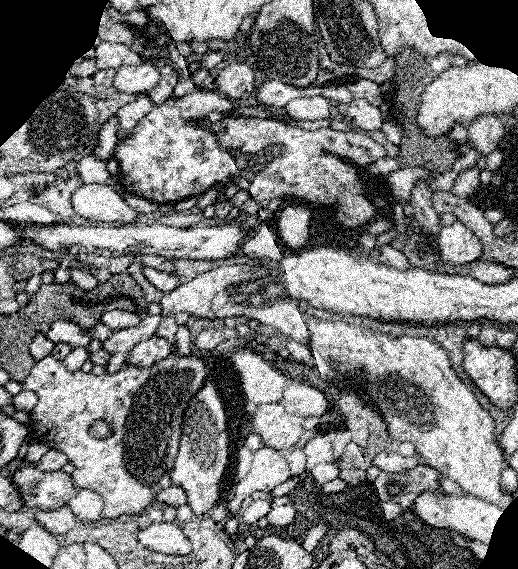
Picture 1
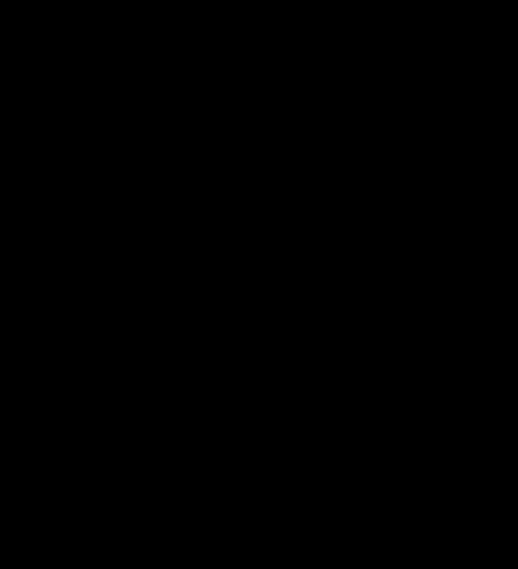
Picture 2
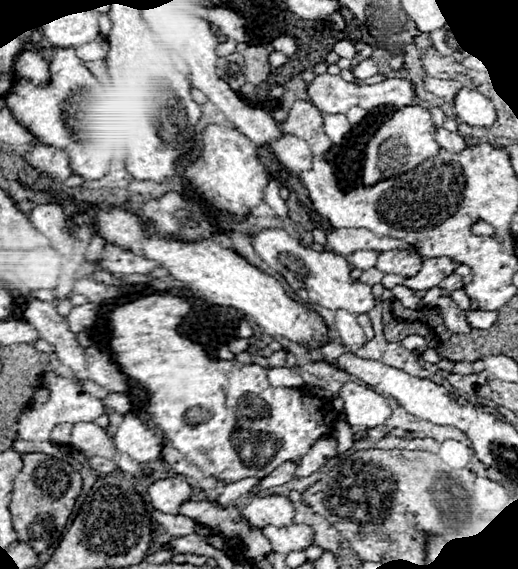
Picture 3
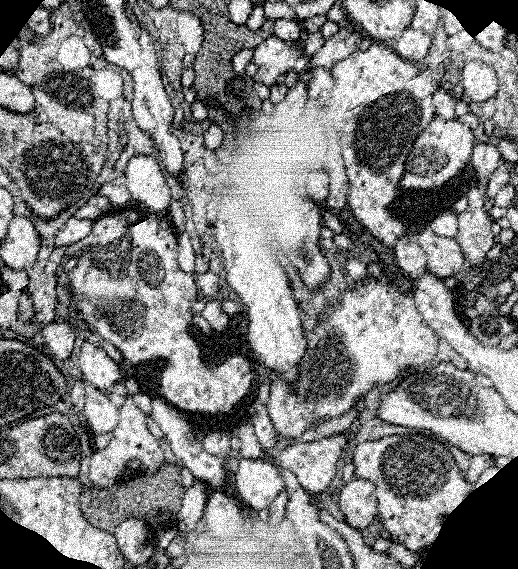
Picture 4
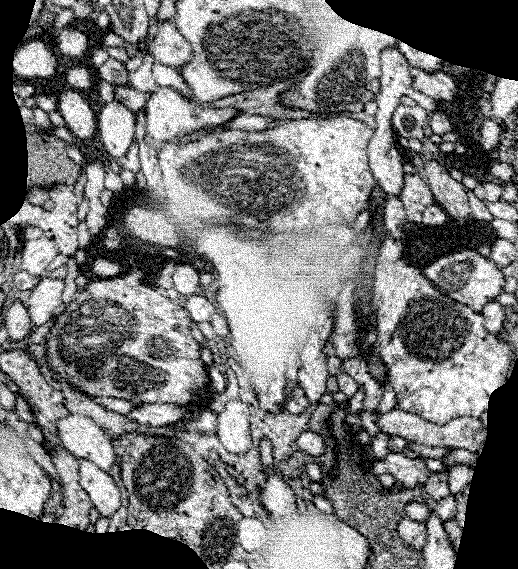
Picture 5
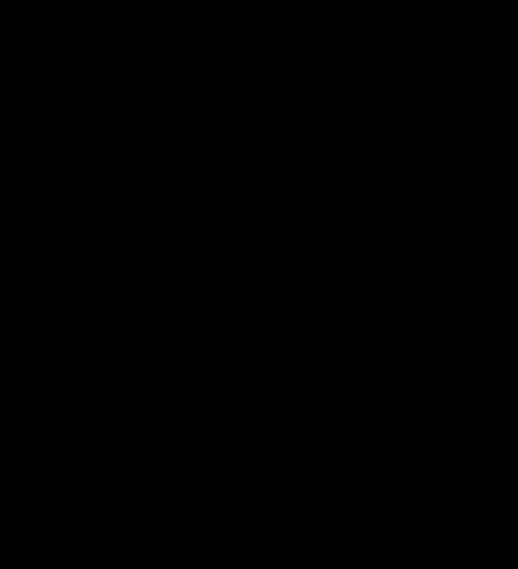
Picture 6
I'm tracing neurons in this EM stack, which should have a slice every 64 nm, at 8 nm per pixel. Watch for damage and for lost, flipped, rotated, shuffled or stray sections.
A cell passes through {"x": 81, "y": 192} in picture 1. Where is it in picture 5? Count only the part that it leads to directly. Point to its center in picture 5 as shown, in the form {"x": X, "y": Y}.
{"x": 234, "y": 427}

